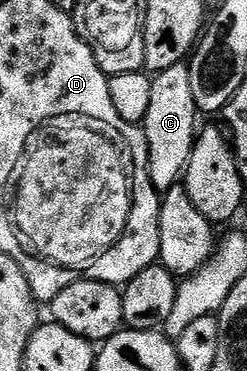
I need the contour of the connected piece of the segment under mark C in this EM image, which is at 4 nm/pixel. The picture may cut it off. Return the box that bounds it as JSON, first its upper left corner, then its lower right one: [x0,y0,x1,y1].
[142,65,198,192]

